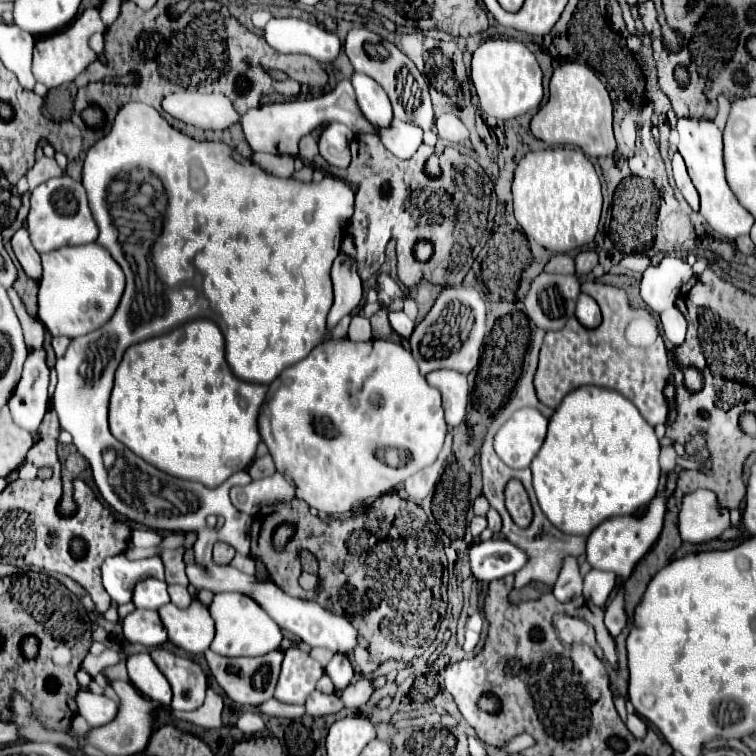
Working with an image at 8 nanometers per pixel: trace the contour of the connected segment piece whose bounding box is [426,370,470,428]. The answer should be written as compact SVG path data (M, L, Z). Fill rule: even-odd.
M434 370L426 374L426 380L430 386L438 388L442 394L446 424L450 428L458 426L466 416L466 404L468 404L468 394L470 394L466 376L456 370Z

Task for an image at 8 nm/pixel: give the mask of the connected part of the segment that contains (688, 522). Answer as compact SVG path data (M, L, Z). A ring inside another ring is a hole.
M696 490L682 498L680 508L682 540L688 544L704 544L720 538L730 524L730 512L718 500L712 490Z

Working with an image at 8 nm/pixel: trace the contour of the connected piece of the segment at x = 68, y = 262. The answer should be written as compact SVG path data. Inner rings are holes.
M96 242L64 246L42 254L42 278L38 292L38 318L52 336L84 336L106 324L124 292L124 272Z

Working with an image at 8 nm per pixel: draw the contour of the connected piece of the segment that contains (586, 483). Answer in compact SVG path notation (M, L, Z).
M580 386L576 390L572 390L556 408L556 412L550 416L548 420L548 434L546 440L540 448L540 452L536 454L536 458L530 464L532 470L532 484L534 484L534 492L538 498L538 504L542 508L542 512L546 514L546 518L562 532L566 534L580 534L580 536L588 536L602 520L606 520L608 516L626 516L626 514L636 514L642 506L646 508L648 502L652 500L652 496L658 490L658 480L660 480L660 464L658 464L658 456L660 456L660 444L658 438L654 434L654 428L642 418L642 414L638 412L638 408L624 398L622 394L618 394L616 390L608 390L608 388L600 388L600 386Z

